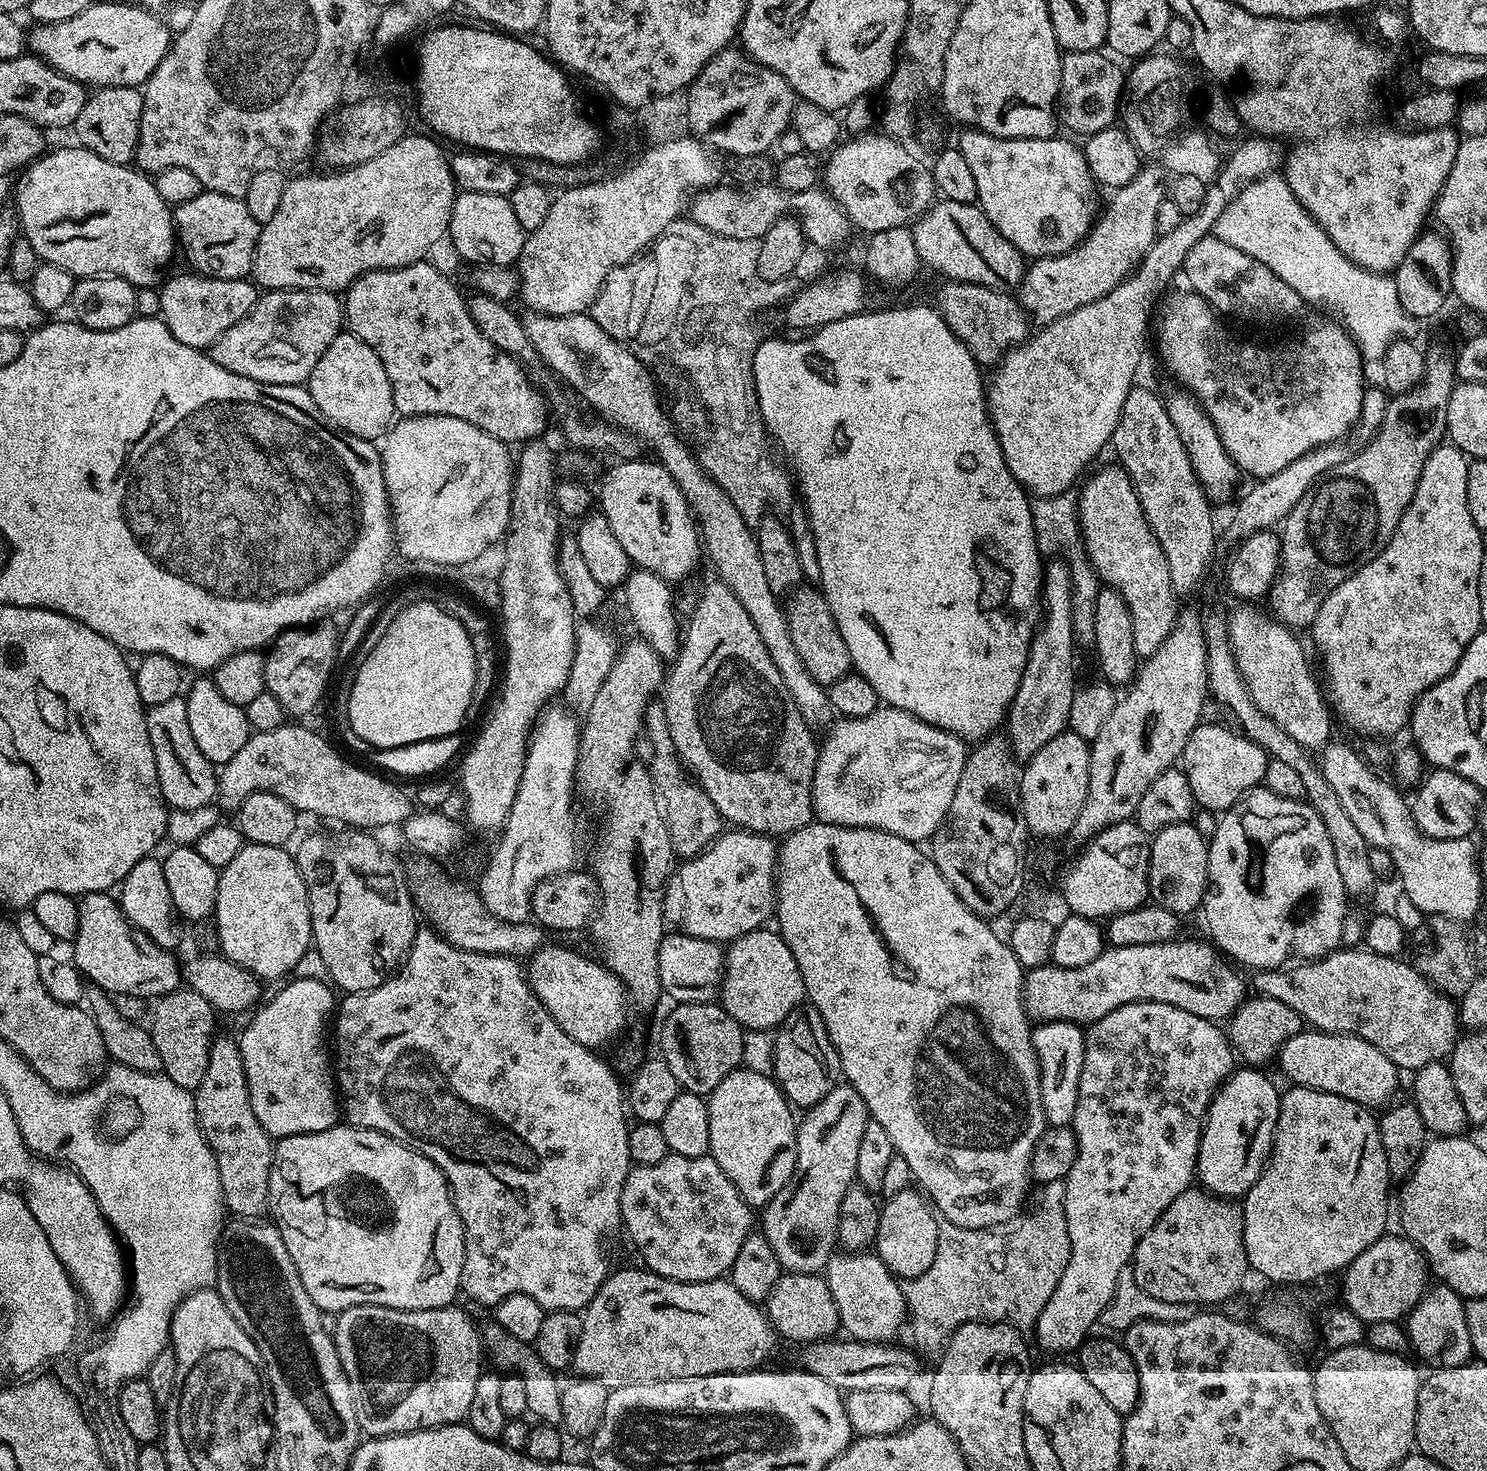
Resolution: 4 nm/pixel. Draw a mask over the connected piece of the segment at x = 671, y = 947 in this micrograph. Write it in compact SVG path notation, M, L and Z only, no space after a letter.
M669 931L658 946L658 978L665 997L669 996L676 1004L706 1004L717 995L724 979L724 958L726 952L715 940L703 940L686 936L683 932Z

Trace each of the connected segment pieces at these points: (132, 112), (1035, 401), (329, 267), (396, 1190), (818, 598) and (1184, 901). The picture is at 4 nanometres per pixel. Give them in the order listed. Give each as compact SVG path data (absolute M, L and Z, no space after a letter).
M100 86L89 95L82 114L78 114L74 131L81 145L106 162L131 165L136 159L136 144L140 141L140 123L144 94L139 87Z
M1268 138L1241 139L1232 157L1227 157L1223 168L1216 179L1208 184L1206 199L1195 214L1184 217L1171 234L1159 234L1152 243L1152 249L1140 261L1134 274L1129 275L1108 296L1098 298L1098 302L1090 302L1090 306L1082 306L1053 324L1045 324L1040 333L1029 335L1023 344L1017 344L995 365L996 372L986 384L986 403L988 414L996 437L1000 440L1000 449L1004 452L1004 461L1014 478L1024 489L1036 496L1059 496L1069 491L1076 479L1081 479L1080 471L1099 454L1103 448L1109 447L1114 430L1118 426L1118 418L1122 414L1122 406L1137 383L1136 367L1140 364L1140 351L1144 348L1144 335L1148 332L1148 318L1157 303L1156 295L1163 284L1168 284L1183 269L1186 254L1194 250L1198 242L1213 235L1218 218L1241 188L1261 180L1273 171L1272 168L1281 163L1282 152L1275 148Z
M405 134L398 142L394 142L384 153L369 161L362 162L356 167L343 170L329 171L329 176L292 176L287 181L285 193L278 210L271 215L270 220L263 224L260 237L256 243L256 257L252 263L251 275L255 283L264 290L291 290L293 288L311 288L318 292L335 292L347 290L357 278L366 272L378 272L381 268L404 268L407 264L418 264L425 259L424 256L440 239L448 236L448 223L452 217L452 207L458 195L456 179L452 176L452 166L449 157L431 140L433 137L412 136Z
M333 1126L321 1132L307 1132L301 1136L285 1136L277 1139L272 1157L272 1173L270 1174L270 1194L268 1203L271 1215L276 1215L278 1227L282 1234L282 1242L286 1242L286 1250L290 1250L290 1258L294 1258L294 1266L302 1278L302 1286L306 1286L306 1294L319 1308L325 1312L344 1312L355 1304L377 1304L387 1308L402 1310L426 1310L427 1308L446 1308L461 1291L462 1262L464 1261L464 1227L460 1215L452 1201L452 1191L448 1189L448 1180L422 1153L408 1148L405 1144L391 1140L385 1132L376 1132L373 1128L359 1126Z
M800 586L787 597L787 600L786 615L790 638L794 642L794 650L798 650L802 662L806 664L806 670L810 670L814 679L825 686L849 675L853 671L852 659L846 650L846 642L842 642L842 634L838 634L834 614L826 602L823 591L816 586Z
M1195 823L1175 824L1166 826L1162 831L1155 833L1150 840L1150 858L1148 859L1148 891L1155 903L1161 904L1166 910L1177 914L1192 912L1204 903L1204 894L1208 890L1208 846L1203 831L1195 828Z

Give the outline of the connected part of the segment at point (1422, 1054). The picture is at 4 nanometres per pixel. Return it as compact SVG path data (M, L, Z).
M1363 947L1343 948L1333 950L1327 956L1315 960L1257 971L1253 975L1256 977L1250 980L1251 987L1253 984L1255 991L1261 996L1286 1002L1286 1006L1290 1006L1300 1015L1301 1021L1308 1023L1309 1020L1313 1029L1360 1036L1366 1042L1378 1046L1378 1050L1385 1052L1397 1069L1415 1070L1451 1057L1462 1032L1458 1023L1457 1005L1436 989L1419 968L1409 961L1408 965L1404 958L1383 956L1377 952L1369 952Z

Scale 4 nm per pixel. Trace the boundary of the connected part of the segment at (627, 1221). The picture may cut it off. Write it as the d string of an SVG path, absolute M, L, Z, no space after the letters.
M670 1154L657 1164L638 1164L628 1169L628 1177L620 1195L620 1219L623 1231L628 1231L634 1247L640 1251L643 1267L667 1280L681 1280L684 1284L701 1284L721 1279L731 1273L734 1258L742 1250L742 1242L753 1231L753 1209L738 1194L734 1182L722 1174L718 1162L706 1156L678 1156Z

